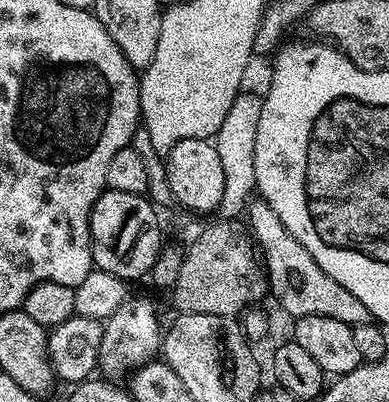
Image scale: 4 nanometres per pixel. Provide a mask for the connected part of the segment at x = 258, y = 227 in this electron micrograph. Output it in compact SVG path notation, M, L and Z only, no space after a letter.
M252 201L247 204L246 220L247 230L250 232L255 246L258 248L259 258L262 260L262 268L267 275L267 290L270 295L280 302L280 307L286 314L296 319L307 315L321 315L322 317L334 317L334 321L342 321L347 327L357 327L359 323L369 318L366 305L350 293L334 277L330 277L306 253L306 249L295 237L282 225L278 213L270 209L270 205L263 201Z

